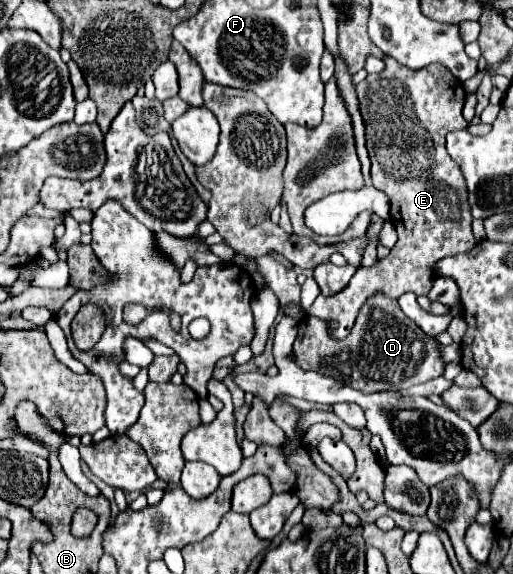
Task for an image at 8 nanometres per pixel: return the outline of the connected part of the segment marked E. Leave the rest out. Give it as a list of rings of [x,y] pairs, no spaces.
[[[387,57],[381,75],[367,75],[367,79],[357,85],[357,97],[367,127],[373,185],[389,197],[391,223],[399,233],[399,241],[377,265],[359,267],[341,293],[333,297],[319,295],[315,303],[305,309],[305,315],[323,321],[335,319],[339,323],[333,331],[335,339],[349,335],[365,299],[375,293],[385,293],[393,299],[399,299],[407,291],[427,295],[435,279],[433,265],[443,257],[467,253],[477,243],[471,233],[473,217],[469,213],[465,177],[445,149],[445,135],[449,131],[469,127],[461,115],[465,103],[463,85],[457,79],[453,81],[451,71],[443,65],[439,77],[439,65],[415,71]]]

